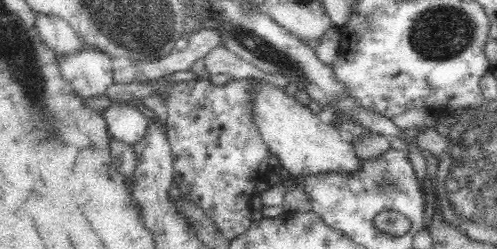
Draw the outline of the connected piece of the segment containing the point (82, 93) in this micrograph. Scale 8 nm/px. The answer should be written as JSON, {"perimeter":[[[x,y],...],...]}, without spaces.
{"perimeter":[[[76,51],[70,55],[57,55],[62,77],[70,82],[78,97],[98,97],[114,84],[112,59],[103,52]]]}

